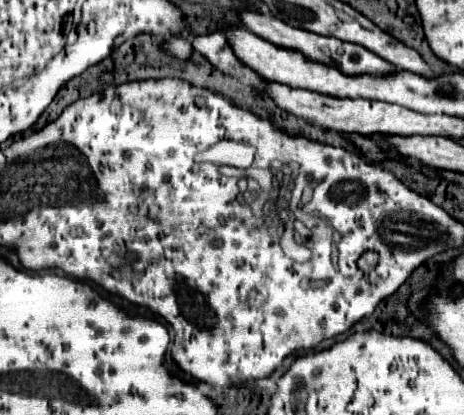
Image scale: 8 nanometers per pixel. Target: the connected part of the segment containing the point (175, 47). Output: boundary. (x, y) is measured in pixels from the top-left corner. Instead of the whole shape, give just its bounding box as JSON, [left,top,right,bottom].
[165,38,191,58]

